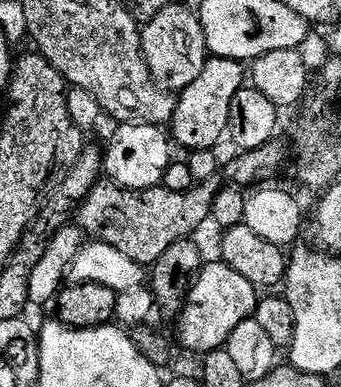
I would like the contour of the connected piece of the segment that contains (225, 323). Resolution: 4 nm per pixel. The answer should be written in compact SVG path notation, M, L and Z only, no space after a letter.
M222 260L208 261L191 283L187 303L177 319L178 345L183 345L198 356L224 349L229 336L233 336L237 329L237 324L245 324L245 320L254 318L260 299L260 291L253 284L249 284L249 280L241 276L241 272L233 272L233 268L229 268Z

